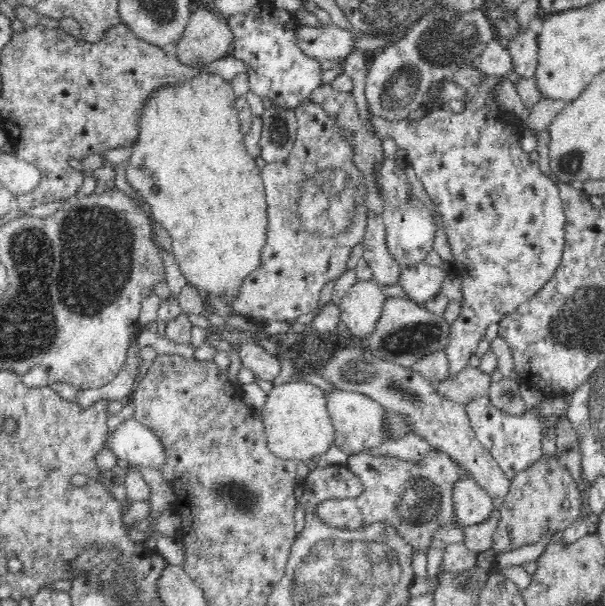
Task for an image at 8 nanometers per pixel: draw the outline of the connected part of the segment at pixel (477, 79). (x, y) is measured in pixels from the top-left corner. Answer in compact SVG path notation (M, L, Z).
M469 65L459 69L453 73L451 80L459 84L462 88L466 89L466 98L463 100L466 104L464 110L460 113L455 113L453 110L448 109L447 106L441 108L433 108L426 110L425 115L420 120L408 120L408 118L401 121L389 121L382 117L377 117L370 112L370 122L379 135L381 141L387 138L395 140L397 147L403 149L407 153L407 160L411 163L417 177L421 179L429 199L433 201L436 211L440 214L443 221L444 231L448 237L451 251L455 259L451 261L451 265L455 265L455 277L459 277L459 285L463 286L462 301L459 317L454 320L449 327L449 337L447 337L446 356L448 357L448 364L450 377L457 375L459 371L465 369L469 365L471 355L477 349L477 344L483 337L485 337L485 329L489 327L490 323L499 322L503 316L511 313L519 307L519 305L528 301L535 293L542 289L558 268L561 257L564 254L565 245L565 221L566 215L563 208L563 202L560 198L560 191L558 185L550 180L550 176L545 175L539 167L537 162L529 160L529 154L525 153L520 146L520 139L524 129L523 121L511 118L505 115L504 111L500 109L495 101L494 88L501 79L506 77L487 77L477 70L477 65Z

